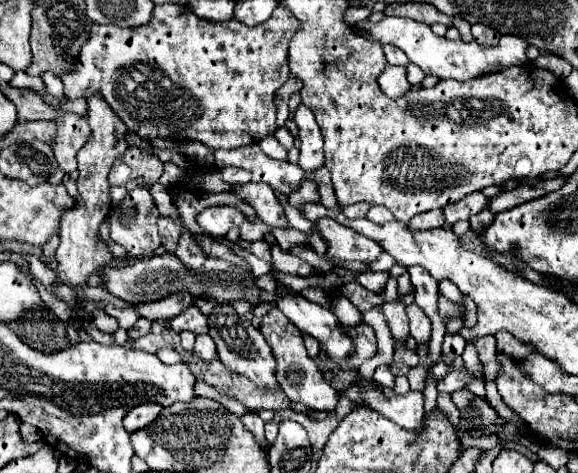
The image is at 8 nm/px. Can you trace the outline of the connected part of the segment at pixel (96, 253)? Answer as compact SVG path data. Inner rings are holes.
M93 96L89 100L89 114L87 114L89 126L91 126L91 140L83 146L83 150L79 152L79 178L77 178L77 188L79 188L79 196L75 200L75 208L71 212L63 214L61 220L61 244L55 252L57 258L57 282L59 284L67 284L69 288L87 288L87 278L107 266L113 266L111 256L107 256L107 252L103 252L103 244L99 244L99 240L95 240L95 232L99 228L99 224L103 222L103 218L109 214L109 182L107 182L107 174L113 166L113 162L123 156L123 152L127 150L127 142L123 140L123 134L127 132L127 126L119 120L119 116L115 116L115 112L111 112L107 108L107 104L103 104L103 100L99 100L99 96Z

